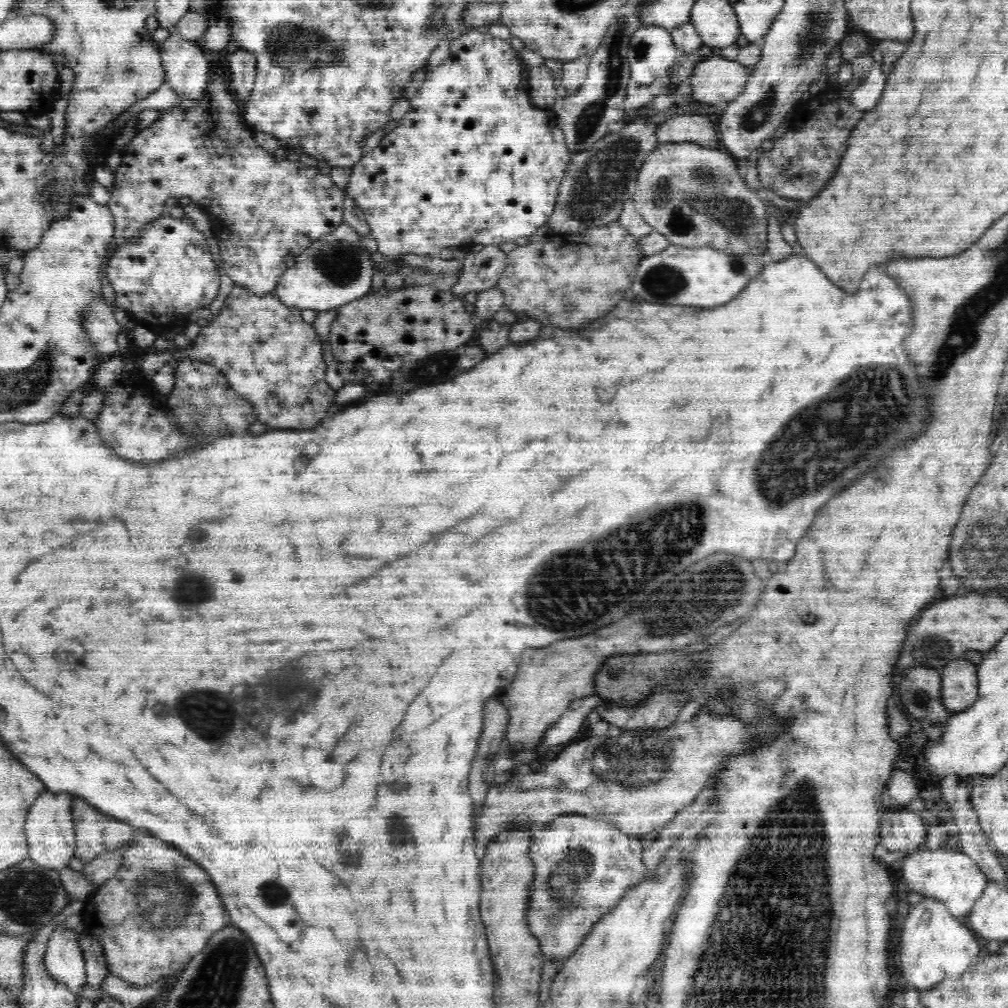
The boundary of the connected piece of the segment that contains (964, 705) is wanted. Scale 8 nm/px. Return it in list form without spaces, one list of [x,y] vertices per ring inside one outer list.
[[[956,658],[940,670],[941,704],[951,712],[964,711],[978,698],[977,665]]]

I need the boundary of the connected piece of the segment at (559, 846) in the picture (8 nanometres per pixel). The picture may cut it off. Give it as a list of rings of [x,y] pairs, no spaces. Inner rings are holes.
[[[577,814],[558,817],[550,824],[536,824],[531,830],[529,855],[534,864],[534,880],[529,890],[525,928],[537,941],[541,956],[548,960],[570,958],[583,944],[584,938],[605,914],[614,910],[628,890],[656,877],[656,872],[646,870],[642,864],[642,844],[636,836],[622,834],[612,824]]]

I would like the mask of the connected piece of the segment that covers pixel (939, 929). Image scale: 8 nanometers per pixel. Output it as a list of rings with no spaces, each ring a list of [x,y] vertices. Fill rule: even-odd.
[[[923,897],[909,910],[902,924],[899,963],[908,982],[912,982],[918,990],[928,990],[948,976],[954,978],[968,972],[970,962],[978,958],[983,949],[974,932],[964,925],[960,917],[950,914],[942,901]]]

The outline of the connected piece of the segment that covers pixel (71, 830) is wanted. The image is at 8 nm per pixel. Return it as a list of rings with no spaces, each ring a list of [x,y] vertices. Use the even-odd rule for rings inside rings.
[[[44,792],[34,804],[32,812],[28,814],[27,845],[29,859],[40,869],[62,871],[75,856],[75,826],[71,811],[73,802],[70,794],[50,794]]]

